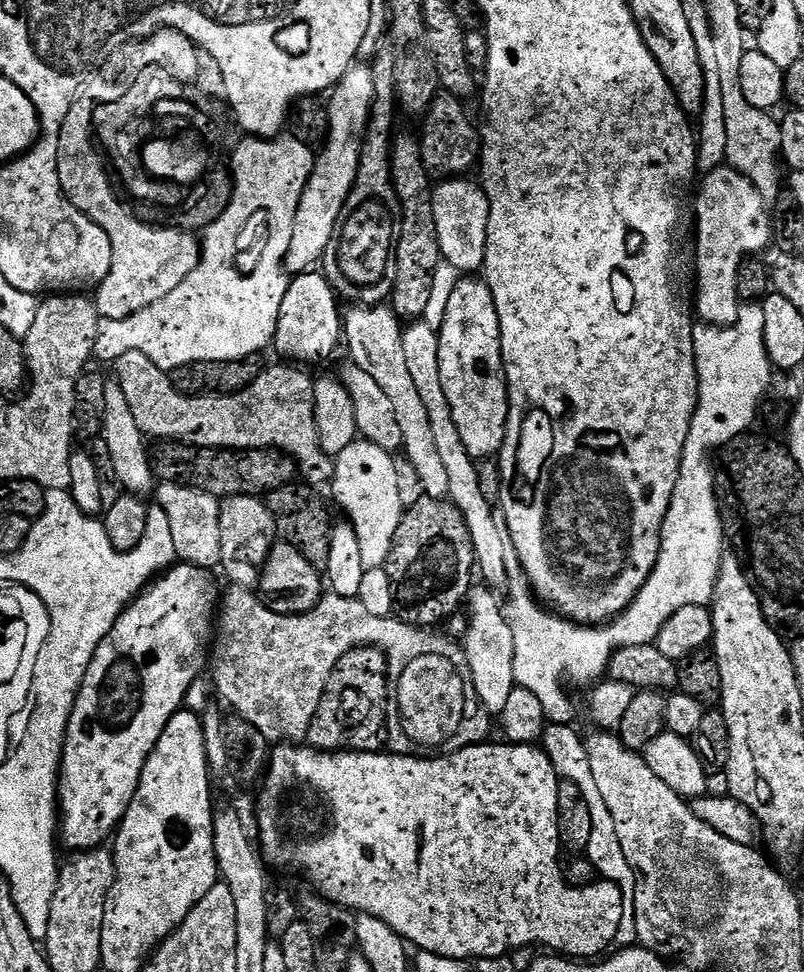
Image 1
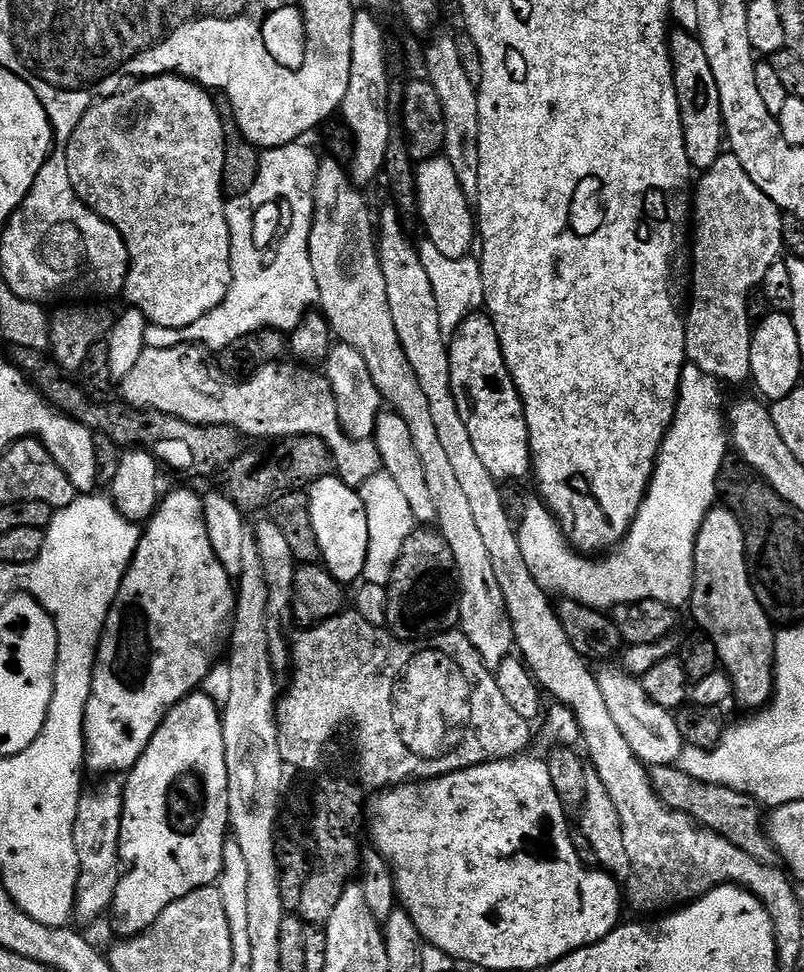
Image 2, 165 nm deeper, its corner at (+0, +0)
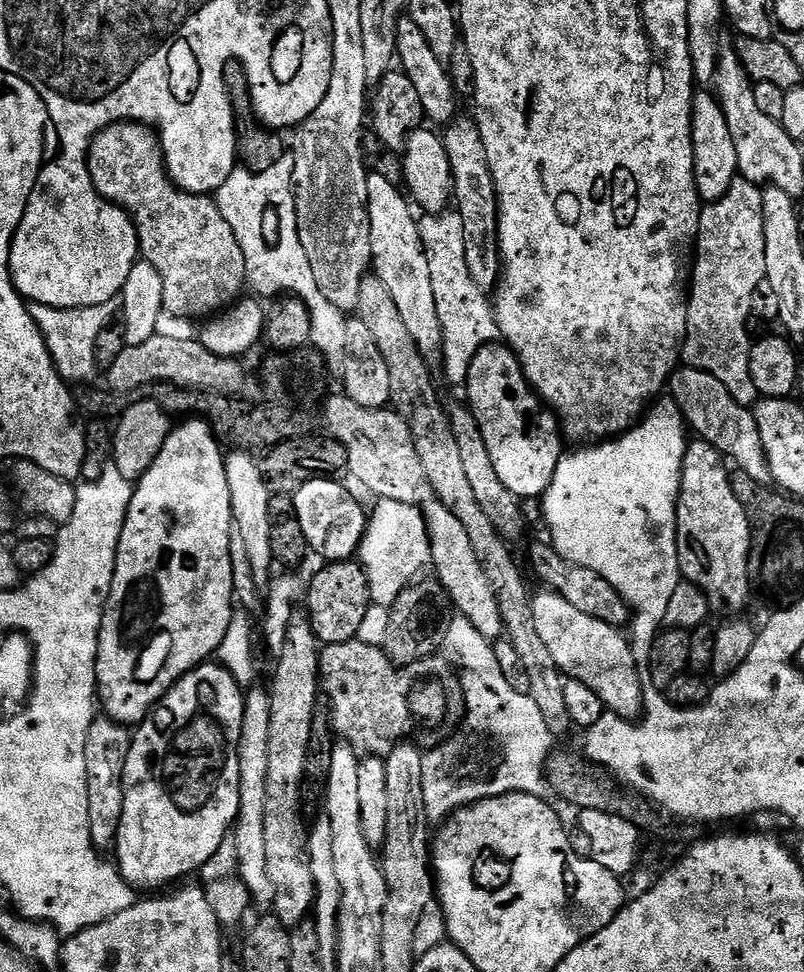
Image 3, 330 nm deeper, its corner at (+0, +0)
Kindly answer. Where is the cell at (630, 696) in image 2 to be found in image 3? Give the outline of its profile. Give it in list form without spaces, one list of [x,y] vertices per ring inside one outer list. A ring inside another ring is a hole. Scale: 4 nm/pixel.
[[[543,591],[531,597],[532,622],[557,668],[567,679],[590,686],[609,713],[625,718],[639,717],[644,707],[645,689],[640,688],[640,676],[636,673],[638,661],[625,633],[623,636],[619,627],[582,614],[582,610],[570,606],[570,602],[556,592]]]

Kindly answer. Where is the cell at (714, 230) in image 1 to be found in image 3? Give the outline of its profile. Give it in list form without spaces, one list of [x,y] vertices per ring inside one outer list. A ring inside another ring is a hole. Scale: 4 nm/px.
[[[738,178],[722,198],[700,210],[694,259],[690,265],[688,317],[682,360],[689,368],[714,374],[734,398],[745,406],[761,399],[748,365],[753,341],[748,340],[752,295],[765,283],[766,237],[763,233],[763,196],[749,180]]]

